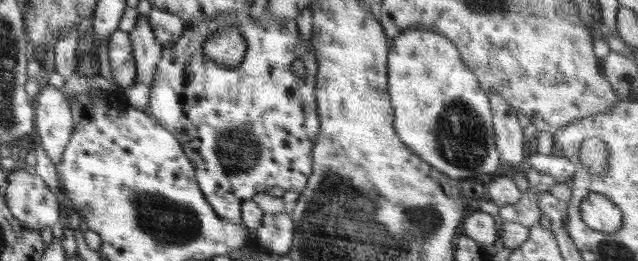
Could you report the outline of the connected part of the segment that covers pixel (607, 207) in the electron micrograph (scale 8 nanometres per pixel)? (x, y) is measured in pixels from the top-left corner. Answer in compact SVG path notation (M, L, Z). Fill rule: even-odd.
M591 192L581 201L580 215L585 225L603 233L614 233L622 225L622 211L600 193Z

